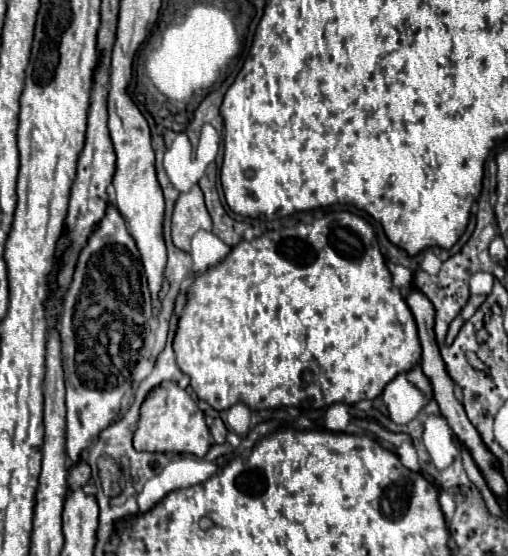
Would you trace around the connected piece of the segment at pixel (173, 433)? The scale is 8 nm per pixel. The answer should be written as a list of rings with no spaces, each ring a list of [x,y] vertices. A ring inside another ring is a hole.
[[[162,382],[140,406],[140,420],[134,432],[134,448],[140,452],[178,452],[204,458],[210,448],[210,432],[196,402],[174,382]]]

